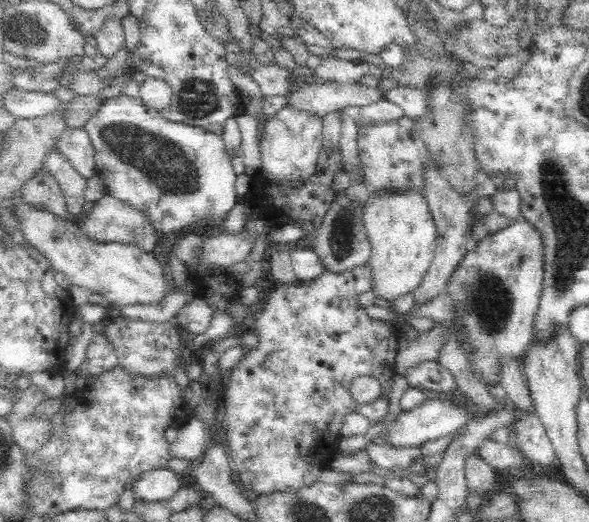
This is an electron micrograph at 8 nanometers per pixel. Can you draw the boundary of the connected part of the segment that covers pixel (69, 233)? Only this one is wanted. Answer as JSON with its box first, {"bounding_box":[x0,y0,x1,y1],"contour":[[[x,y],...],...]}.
{"bounding_box":[17,202,175,311],"contour":[[[18,202],[17,206],[20,213],[24,214],[22,233],[25,235],[26,242],[42,252],[54,270],[62,271],[71,285],[82,287],[90,293],[102,294],[105,304],[114,311],[130,306],[130,304],[150,304],[157,311],[158,304],[164,302],[164,298],[170,294],[170,291],[175,292],[174,281],[172,281],[172,275],[166,264],[160,264],[154,254],[146,252],[135,243],[96,242],[86,238],[76,219],[54,217],[52,214],[45,214],[45,212],[35,212],[32,208],[27,208],[26,203]]]}

